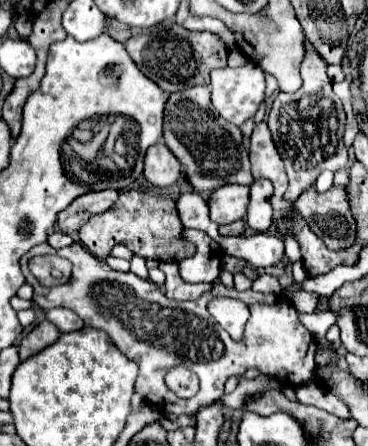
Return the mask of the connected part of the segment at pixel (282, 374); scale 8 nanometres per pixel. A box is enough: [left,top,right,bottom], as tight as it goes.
[21,243,351,419]

